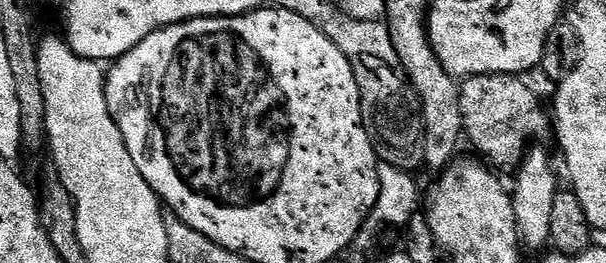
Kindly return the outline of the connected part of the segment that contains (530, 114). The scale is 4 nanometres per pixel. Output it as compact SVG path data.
M490 71L487 74L466 76L458 84L460 115L463 118L463 131L466 138L471 138L475 142L476 149L480 151L478 154L494 164L496 168L518 168L519 160L525 154L523 142L533 138L534 135L543 139L547 131L549 135L553 127L548 112L546 115L539 108L539 99L531 92L530 85L522 83L519 79L522 78L515 73Z

